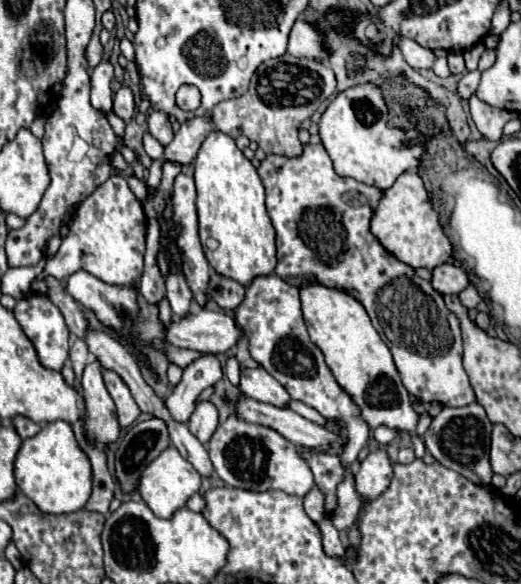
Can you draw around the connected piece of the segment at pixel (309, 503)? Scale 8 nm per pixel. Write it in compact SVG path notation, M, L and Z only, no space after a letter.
M316 487L304 497L304 509L306 509L308 517L316 523L320 523L322 519L328 519L328 511L324 505L324 493L320 493L320 489L316 489Z

